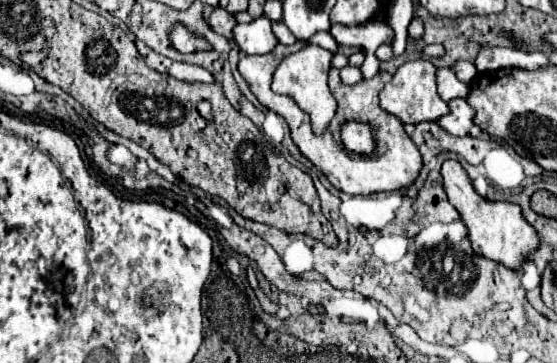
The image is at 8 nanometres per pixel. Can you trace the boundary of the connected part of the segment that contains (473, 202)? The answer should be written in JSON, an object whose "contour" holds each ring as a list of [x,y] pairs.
{"contour":[[[453,159],[443,163],[441,175],[443,175],[443,185],[445,185],[445,193],[447,193],[449,201],[459,211],[463,223],[469,229],[469,241],[473,245],[473,251],[479,257],[491,259],[495,263],[505,265],[507,269],[519,271],[521,265],[539,247],[537,231],[533,229],[533,225],[529,225],[525,221],[525,217],[521,213],[521,207],[515,205],[515,203],[507,203],[507,201],[487,201],[487,199],[483,199],[473,189],[471,179],[465,173],[465,169],[457,161],[453,161]]]}

